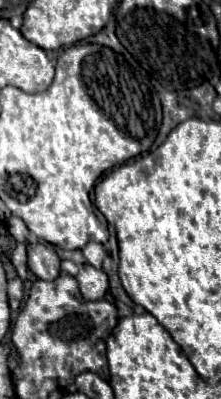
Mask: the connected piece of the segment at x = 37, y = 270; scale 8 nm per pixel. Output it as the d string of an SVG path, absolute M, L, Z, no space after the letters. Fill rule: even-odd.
M48 243L28 245L28 269L44 281L54 281L60 275L60 257Z

